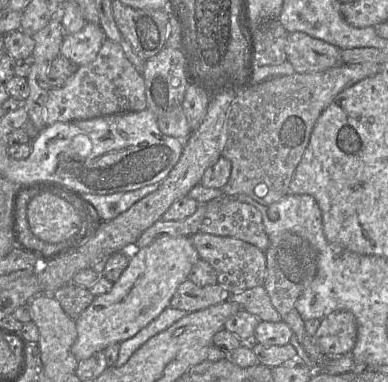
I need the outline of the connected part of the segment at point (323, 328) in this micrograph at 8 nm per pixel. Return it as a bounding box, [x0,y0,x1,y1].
[313,311,357,356]

